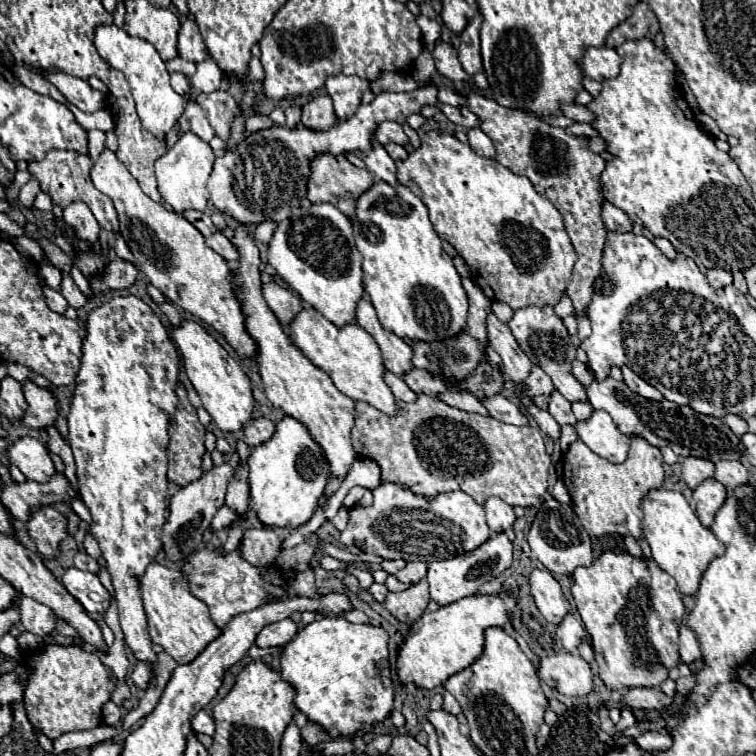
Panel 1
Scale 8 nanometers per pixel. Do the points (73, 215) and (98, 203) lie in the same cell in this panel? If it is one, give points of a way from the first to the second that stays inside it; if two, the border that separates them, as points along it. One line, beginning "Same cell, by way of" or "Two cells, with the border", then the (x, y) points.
Two cells, with the border (63, 209), (77, 201), (86, 203), (102, 230)

